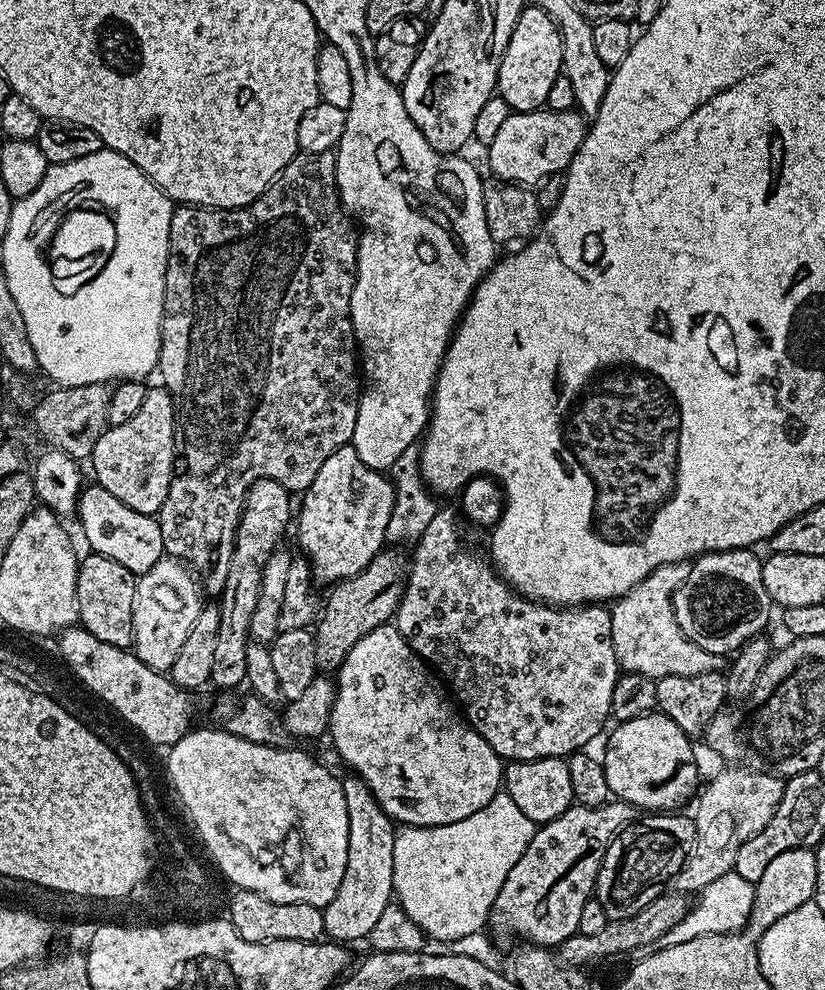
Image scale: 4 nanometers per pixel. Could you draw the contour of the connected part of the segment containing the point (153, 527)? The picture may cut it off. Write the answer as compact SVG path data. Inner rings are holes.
M95 482L89 483L80 494L78 505L78 521L84 531L84 540L93 553L114 558L114 562L126 566L126 570L137 574L149 572L165 555L162 542L160 521L156 516L138 514L138 510L130 510L126 502L118 502L110 490L106 490Z

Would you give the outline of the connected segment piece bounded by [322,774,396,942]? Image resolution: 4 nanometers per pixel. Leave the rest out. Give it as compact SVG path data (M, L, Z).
M348 774L348 777L343 777L342 794L346 794L346 818L350 818L346 874L342 874L338 894L334 894L332 901L322 911L325 933L333 941L349 942L364 940L374 930L382 912L393 903L396 832L394 821L384 813L382 806L378 806L370 786L366 786L359 776Z

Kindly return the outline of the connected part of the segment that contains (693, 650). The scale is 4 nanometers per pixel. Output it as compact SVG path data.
M688 560L658 566L653 572L646 574L646 578L638 582L638 586L631 588L625 596L611 605L614 654L625 673L642 674L657 681L663 676L693 676L725 667L725 657L715 656L713 652L702 650L702 646L690 642L690 638L682 634L682 628L674 618L672 595L678 590L678 586L682 586L682 582L686 582L686 574L690 574L691 569Z

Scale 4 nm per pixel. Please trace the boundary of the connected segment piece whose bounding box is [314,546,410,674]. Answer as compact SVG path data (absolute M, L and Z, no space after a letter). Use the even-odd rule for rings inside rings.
M388 546L381 550L357 576L341 580L328 596L328 605L323 605L314 624L314 658L321 673L332 674L354 650L358 638L366 638L370 630L389 623L395 617L402 602L404 582L408 579L409 557L403 551Z

